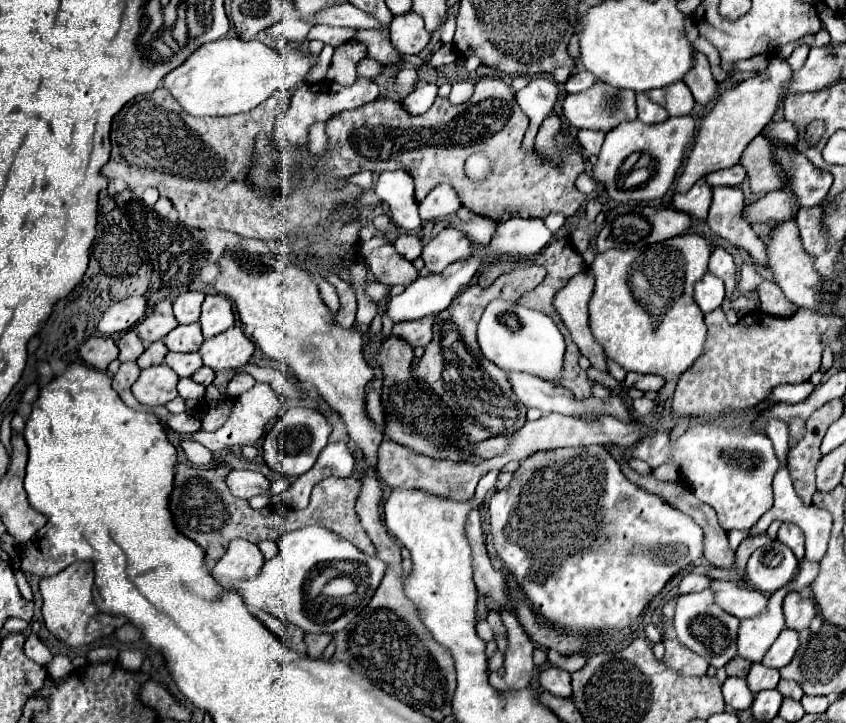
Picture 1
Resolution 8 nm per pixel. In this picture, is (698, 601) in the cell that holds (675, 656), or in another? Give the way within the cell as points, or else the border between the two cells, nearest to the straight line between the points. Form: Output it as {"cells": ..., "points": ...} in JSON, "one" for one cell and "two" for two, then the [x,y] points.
{"cells":"two","points":[[675,598],[676,606],[674,609],[673,626],[677,640],[683,646],[689,648],[690,651],[706,658],[706,663],[710,665]]}

